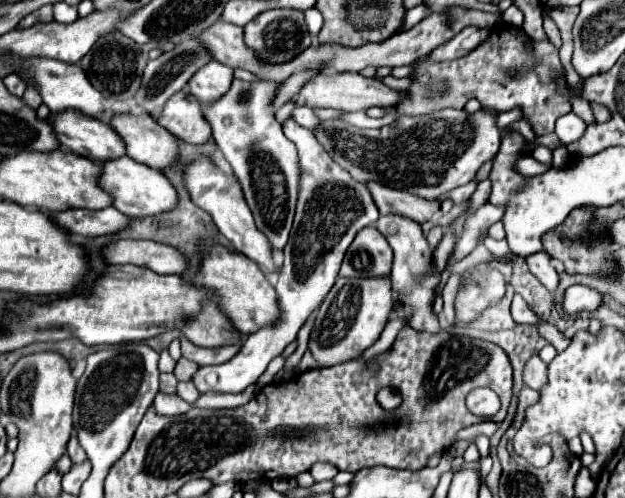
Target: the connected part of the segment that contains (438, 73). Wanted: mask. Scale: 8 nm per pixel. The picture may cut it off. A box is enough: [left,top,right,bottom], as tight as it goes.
[397,23,569,135]

